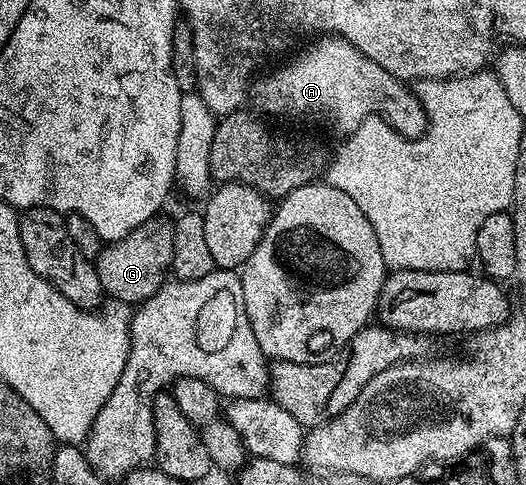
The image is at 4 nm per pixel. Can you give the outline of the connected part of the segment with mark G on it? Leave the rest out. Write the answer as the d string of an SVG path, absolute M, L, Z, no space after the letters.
M158 216L139 224L126 238L102 245L95 259L102 291L112 301L140 304L147 301L165 285L173 268L175 232L173 222Z

